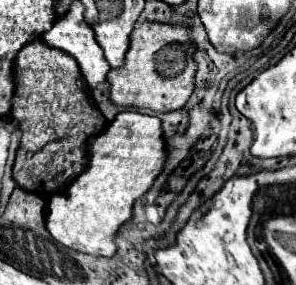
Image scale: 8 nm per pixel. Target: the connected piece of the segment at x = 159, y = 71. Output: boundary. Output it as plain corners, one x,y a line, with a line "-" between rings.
138,23
132,31
126,63
108,73
110,99
120,107
150,109
154,113
168,113
182,109
194,91
196,75
196,43
190,29
176,23

